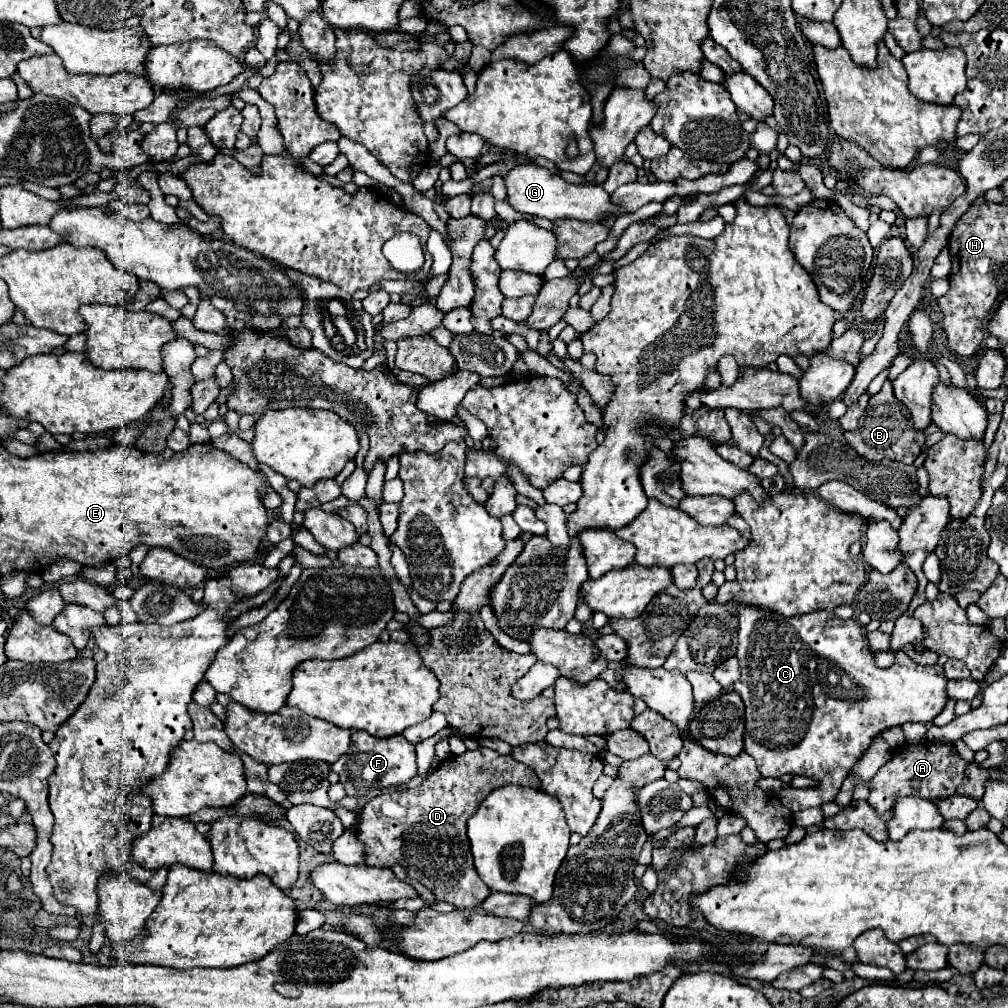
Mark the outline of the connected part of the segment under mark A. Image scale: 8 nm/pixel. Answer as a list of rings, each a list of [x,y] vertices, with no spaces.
[[[924,742],[924,744],[908,744],[902,746],[890,762],[886,762],[878,774],[872,778],[872,790],[870,790],[870,806],[884,814],[892,808],[892,804],[902,796],[918,796],[924,800],[932,798],[948,798],[954,794],[954,790],[964,780],[964,770],[968,762],[956,752],[952,744],[936,744],[936,742]]]

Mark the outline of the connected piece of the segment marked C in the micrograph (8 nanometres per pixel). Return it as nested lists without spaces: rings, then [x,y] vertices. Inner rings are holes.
[[[726,602],[724,606],[730,612],[736,612],[740,622],[740,644],[736,658],[740,662],[742,678],[734,684],[734,690],[740,694],[746,706],[744,752],[756,760],[758,772],[764,778],[798,774],[816,780],[816,786],[812,788],[782,790],[779,799],[790,812],[832,802],[850,768],[870,748],[872,740],[880,732],[902,726],[904,722],[932,722],[948,702],[948,680],[940,664],[922,666],[910,660],[904,652],[896,652],[894,666],[886,670],[878,668],[874,662],[874,652],[868,648],[866,636],[862,636],[862,626],[858,626],[858,622],[852,618],[840,620],[828,610],[784,618],[768,610],[736,606],[732,602]]]

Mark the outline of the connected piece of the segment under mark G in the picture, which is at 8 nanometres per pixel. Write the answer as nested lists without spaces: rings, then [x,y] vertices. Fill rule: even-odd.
[[[516,164],[506,176],[506,202],[520,214],[530,214],[548,220],[560,218],[574,218],[584,222],[600,222],[606,212],[618,214],[618,206],[610,202],[610,194],[604,192],[602,186],[574,186],[568,184],[558,174],[552,174],[548,168],[538,164]]]

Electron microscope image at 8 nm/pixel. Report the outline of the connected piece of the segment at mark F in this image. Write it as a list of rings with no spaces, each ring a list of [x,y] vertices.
[[[358,730],[352,734],[350,750],[332,764],[332,770],[340,776],[340,784],[344,786],[348,796],[366,796],[370,790],[408,782],[418,772],[414,746],[402,734],[382,740],[382,738],[370,736],[364,730]]]

